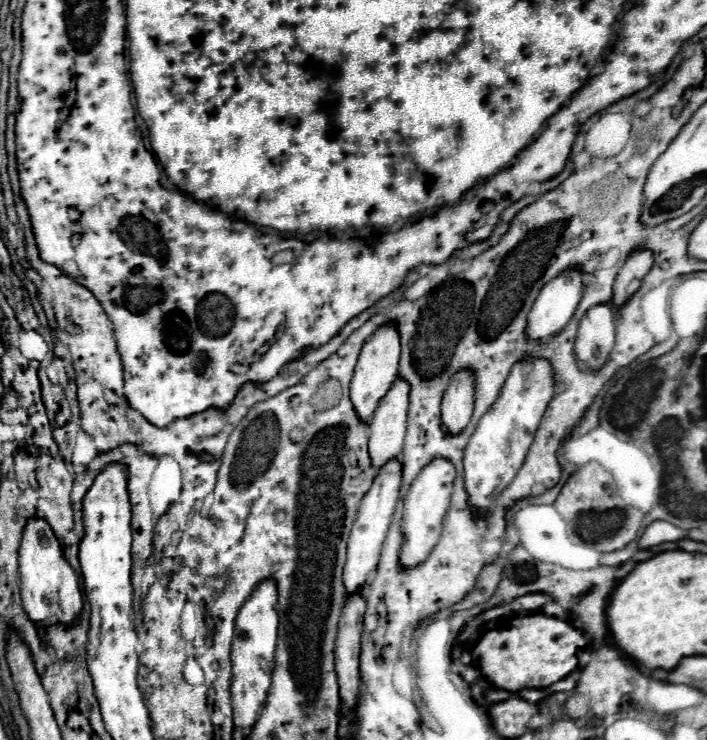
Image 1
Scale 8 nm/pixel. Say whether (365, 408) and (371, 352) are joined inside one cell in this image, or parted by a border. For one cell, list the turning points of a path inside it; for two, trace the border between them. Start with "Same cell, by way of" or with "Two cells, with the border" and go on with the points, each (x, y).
Same cell, by way of (360, 404)

